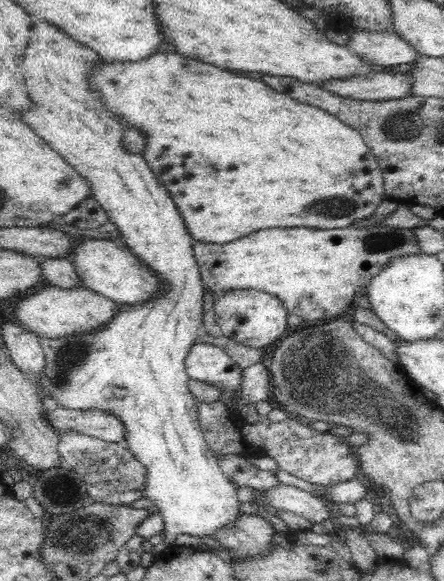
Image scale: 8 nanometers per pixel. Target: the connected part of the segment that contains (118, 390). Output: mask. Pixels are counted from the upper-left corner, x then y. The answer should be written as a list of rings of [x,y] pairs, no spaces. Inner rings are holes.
[[[38,21],[34,23],[34,29],[30,33],[30,43],[26,47],[26,53],[24,53],[24,79],[26,79],[26,85],[28,86],[28,97],[30,98],[33,106],[26,108],[25,110],[18,111],[21,114],[21,120],[29,125],[31,129],[35,131],[62,159],[66,160],[68,165],[74,167],[74,169],[89,183],[91,187],[91,204],[96,205],[104,209],[107,214],[108,221],[114,223],[118,231],[120,231],[121,238],[125,246],[137,257],[141,263],[147,265],[154,273],[158,274],[159,281],[165,283],[161,287],[161,292],[158,295],[152,296],[149,300],[146,300],[141,304],[119,304],[118,313],[107,323],[104,324],[99,330],[93,332],[82,332],[81,334],[58,336],[57,338],[49,338],[41,336],[39,338],[45,357],[46,365],[43,367],[43,374],[37,377],[37,384],[39,385],[39,394],[41,401],[44,401],[44,405],[49,407],[61,407],[66,410],[102,410],[102,412],[110,412],[112,416],[118,416],[118,420],[124,424],[126,428],[126,439],[124,445],[127,447],[130,454],[134,454],[134,459],[137,459],[146,468],[146,487],[144,487],[144,498],[153,501],[154,507],[158,507],[159,514],[164,520],[164,533],[165,539],[160,544],[153,547],[153,555],[157,556],[159,553],[170,547],[177,535],[181,533],[187,533],[196,537],[213,537],[213,535],[222,528],[229,526],[235,522],[236,516],[239,512],[239,505],[241,501],[236,498],[236,491],[238,487],[232,484],[223,474],[220,469],[218,460],[210,452],[207,442],[205,441],[204,431],[201,429],[199,421],[197,399],[190,392],[188,388],[188,379],[185,359],[190,351],[190,348],[194,345],[194,341],[198,339],[203,333],[202,329],[202,295],[203,295],[203,283],[200,275],[198,264],[195,257],[192,254],[192,246],[195,241],[191,239],[182,216],[176,208],[176,203],[170,197],[167,189],[163,186],[161,181],[155,178],[150,167],[146,163],[146,160],[142,157],[141,153],[128,153],[122,147],[122,125],[118,123],[119,117],[113,117],[109,112],[109,109],[101,102],[99,93],[93,91],[89,87],[88,78],[90,71],[103,63],[104,59],[89,47],[82,45],[82,43],[72,39],[67,33],[48,25],[44,21]]]

